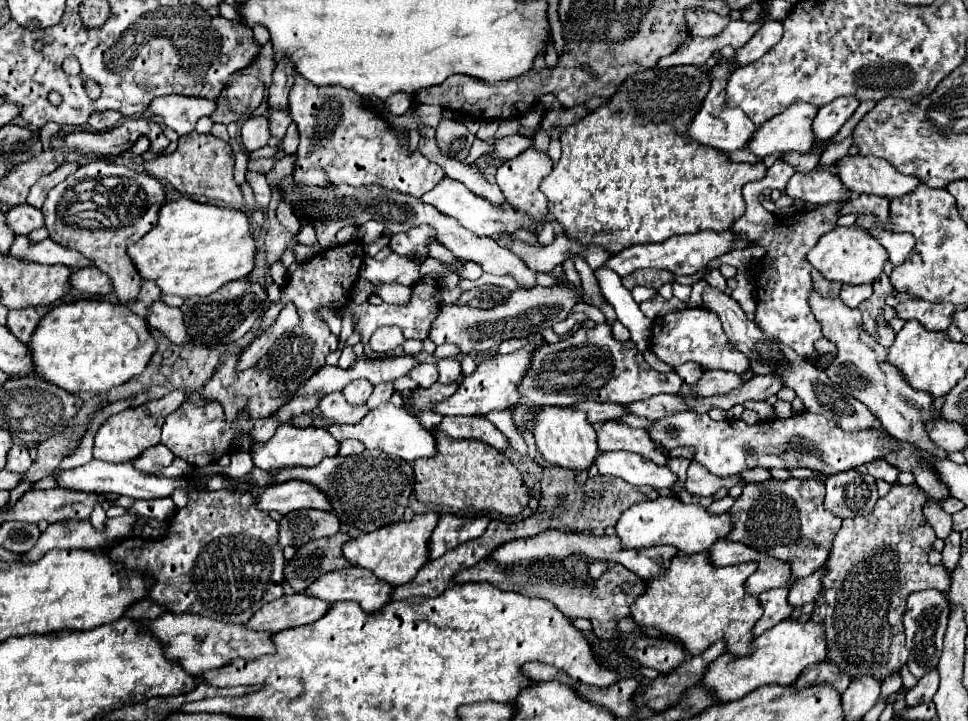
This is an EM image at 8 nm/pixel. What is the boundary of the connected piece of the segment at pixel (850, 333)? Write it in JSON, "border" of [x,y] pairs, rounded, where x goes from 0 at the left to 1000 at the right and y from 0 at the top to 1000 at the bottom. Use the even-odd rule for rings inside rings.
{"border":[[[839,405],[835,416],[837,416],[837,427],[839,427],[843,444],[849,452],[849,463],[866,480],[866,494],[853,513],[855,524],[862,533],[874,538],[884,555],[888,555],[903,574],[903,580],[909,583],[909,588],[917,596],[919,605],[924,605],[926,610],[944,616],[944,619],[952,613],[950,624],[963,630],[969,638],[977,638],[979,627],[973,624],[971,619],[967,619],[955,596],[957,585],[961,585],[965,580],[963,549],[959,544],[944,541],[936,530],[932,516],[917,502],[917,497],[915,497],[917,485],[911,483],[907,474],[903,474],[899,469],[899,463],[893,458],[888,430],[870,422],[868,413],[855,413],[855,411],[847,411],[843,405]],[[948,594],[950,594],[950,610],[946,605]]]}

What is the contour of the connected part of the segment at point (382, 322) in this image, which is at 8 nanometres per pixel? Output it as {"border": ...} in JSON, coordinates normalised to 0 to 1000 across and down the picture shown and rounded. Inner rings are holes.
{"border":[[[438,383],[434,386],[428,397],[426,397],[426,411],[421,422],[393,422],[393,424],[384,424],[382,419],[376,422],[360,422],[360,430],[364,430],[366,441],[368,441],[368,455],[374,460],[374,477],[376,477],[376,488],[378,494],[390,494],[388,488],[382,485],[380,472],[382,463],[393,455],[393,452],[411,452],[417,460],[417,469],[428,469],[428,472],[438,472],[444,460],[444,452],[448,447],[448,441],[452,438],[455,430],[455,419],[450,416],[450,408],[455,405],[455,391],[450,383]]]}

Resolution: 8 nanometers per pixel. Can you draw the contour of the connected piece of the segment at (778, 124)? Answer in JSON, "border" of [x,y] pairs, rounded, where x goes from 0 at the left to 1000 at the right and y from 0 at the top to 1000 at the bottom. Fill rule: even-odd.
{"border":[[[835,141],[818,144],[783,178],[773,208],[785,219],[798,211],[835,211],[841,202],[839,166],[843,155],[845,150]]]}

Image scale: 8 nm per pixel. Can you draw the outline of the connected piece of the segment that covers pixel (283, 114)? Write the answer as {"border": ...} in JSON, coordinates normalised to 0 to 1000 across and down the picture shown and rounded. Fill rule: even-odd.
{"border":[[[281,153],[277,155],[277,164],[279,164],[279,183],[281,189],[289,197],[295,186],[295,178],[300,175],[302,164],[300,164],[300,155],[298,153]]]}

